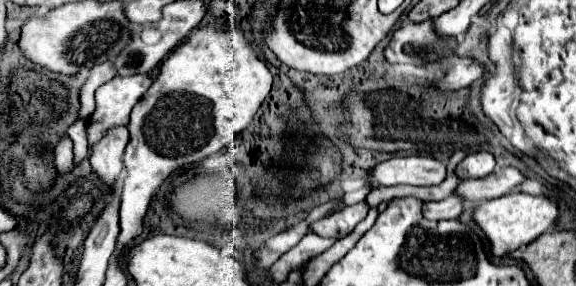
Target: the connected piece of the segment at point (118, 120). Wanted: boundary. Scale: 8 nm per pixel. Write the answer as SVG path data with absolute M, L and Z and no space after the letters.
M129 75L115 77L97 89L97 109L87 123L89 147L101 139L101 133L105 129L115 125L127 125L133 105L143 97L149 85L149 75Z

